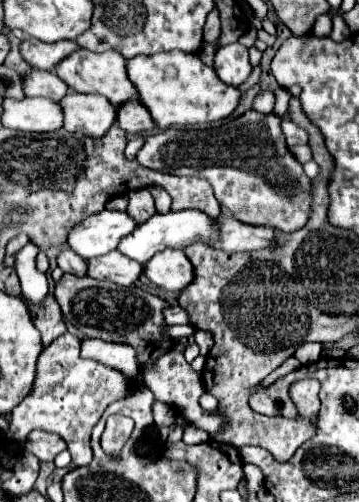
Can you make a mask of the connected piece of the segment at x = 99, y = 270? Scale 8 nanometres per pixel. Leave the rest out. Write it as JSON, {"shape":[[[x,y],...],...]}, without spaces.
{"shape":[[[117,250],[103,254],[101,258],[89,258],[87,266],[89,266],[89,274],[87,274],[89,278],[111,280],[121,286],[131,286],[143,272],[143,264],[125,258]]]}

